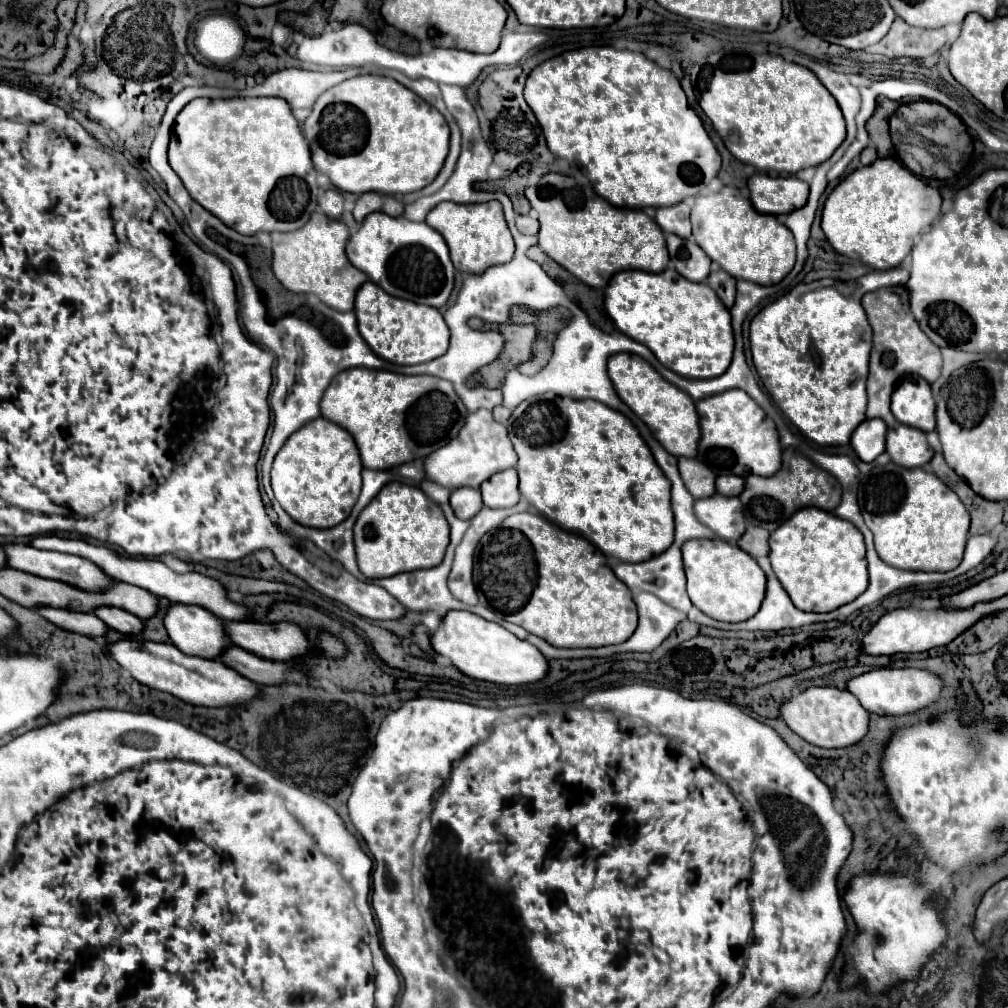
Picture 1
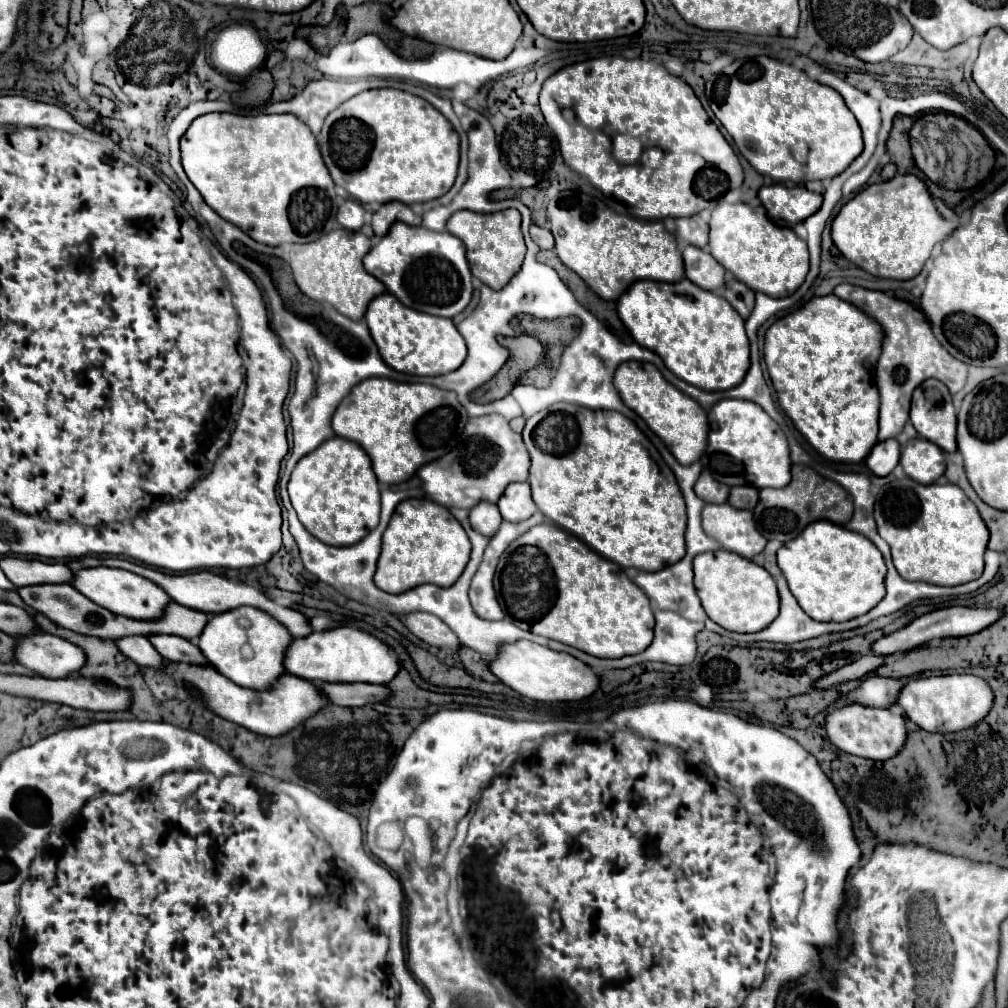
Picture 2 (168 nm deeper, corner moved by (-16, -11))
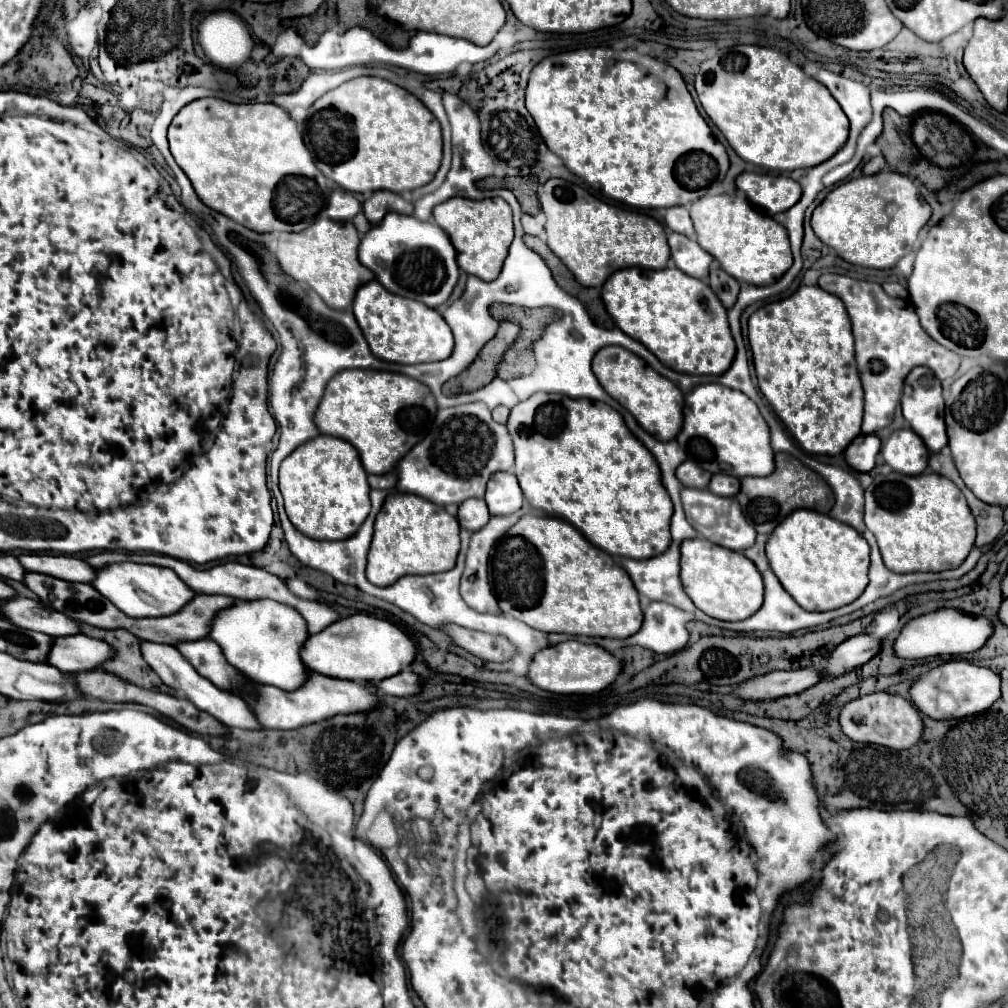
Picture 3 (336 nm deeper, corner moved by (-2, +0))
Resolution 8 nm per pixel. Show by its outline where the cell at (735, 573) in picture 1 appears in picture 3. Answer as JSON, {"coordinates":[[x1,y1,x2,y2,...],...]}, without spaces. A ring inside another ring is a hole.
{"coordinates":[[702,537,682,541,680,555,680,579,684,591,700,611,720,621,742,621,760,609,764,595,762,575,748,557,738,551,722,549]]}

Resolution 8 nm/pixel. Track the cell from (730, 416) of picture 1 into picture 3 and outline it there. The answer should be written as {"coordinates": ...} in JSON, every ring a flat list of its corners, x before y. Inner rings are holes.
{"coordinates":[[718,383,698,385,684,397,684,425,676,437,678,445,710,473,734,477,764,477,774,471,774,451,770,447,768,425,756,403,740,391]]}

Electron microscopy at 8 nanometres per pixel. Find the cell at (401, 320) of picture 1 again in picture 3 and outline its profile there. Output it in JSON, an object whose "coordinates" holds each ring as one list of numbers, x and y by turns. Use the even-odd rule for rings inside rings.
{"coordinates":[[370,281,356,291,354,317,372,349,372,353,384,361,392,363,428,363,442,361,450,357,454,341,448,323,436,309,422,305,420,301,410,301,388,293,378,281]]}

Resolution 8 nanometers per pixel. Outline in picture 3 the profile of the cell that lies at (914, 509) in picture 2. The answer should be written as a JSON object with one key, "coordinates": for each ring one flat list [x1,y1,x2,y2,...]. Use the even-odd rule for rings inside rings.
{"coordinates":[[936,473,874,477,866,489,864,521,878,541,884,565,894,573,954,569,968,557,976,537,966,497,950,479]]}

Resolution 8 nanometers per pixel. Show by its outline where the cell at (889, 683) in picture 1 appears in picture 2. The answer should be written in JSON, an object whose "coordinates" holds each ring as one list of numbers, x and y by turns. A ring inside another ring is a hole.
{"coordinates":[[950,674,950,676,930,676,930,678,910,680,898,692,896,706,904,712,908,720,912,720,922,730,946,734,970,728,972,724,980,722,988,714,992,700,994,694,982,678,970,674]]}

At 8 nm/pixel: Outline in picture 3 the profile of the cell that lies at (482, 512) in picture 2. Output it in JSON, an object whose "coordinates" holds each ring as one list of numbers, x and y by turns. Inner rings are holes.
{"coordinates":[[468,499,458,509,458,523,460,523,460,527,468,529,470,533,482,529,488,519,490,519,490,513,482,499]]}

